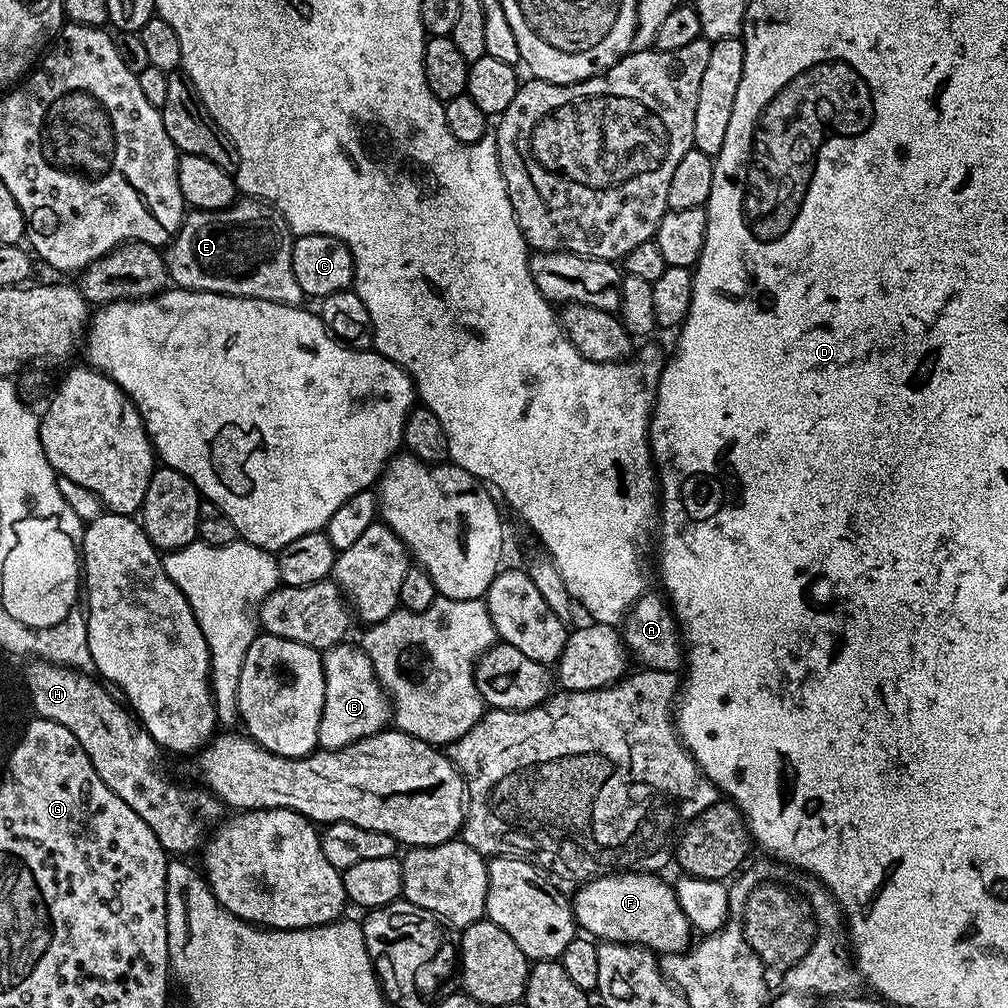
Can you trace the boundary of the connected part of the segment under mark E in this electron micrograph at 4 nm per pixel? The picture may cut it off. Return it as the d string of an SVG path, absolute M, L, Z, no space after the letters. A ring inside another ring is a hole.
M240 198L222 210L189 211L178 234L163 249L164 265L168 267L171 283L177 288L192 288L195 292L217 292L223 296L245 296L279 304L305 303L306 297L298 278L294 278L292 241L294 233L271 204L255 198Z

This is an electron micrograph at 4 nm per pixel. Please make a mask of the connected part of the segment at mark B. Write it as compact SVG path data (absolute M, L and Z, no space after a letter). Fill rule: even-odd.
M345 642L342 644L336 644L333 648L327 649L323 653L322 659L324 661L324 677L326 678L326 702L322 706L322 722L318 722L318 745L324 750L339 750L350 746L354 742L358 742L362 738L372 736L376 732L383 732L389 727L390 724L390 697L387 692L384 691L384 687L380 685L380 679L376 677L374 672L374 666L370 662L370 658L364 653L363 647L352 645L352 642Z

